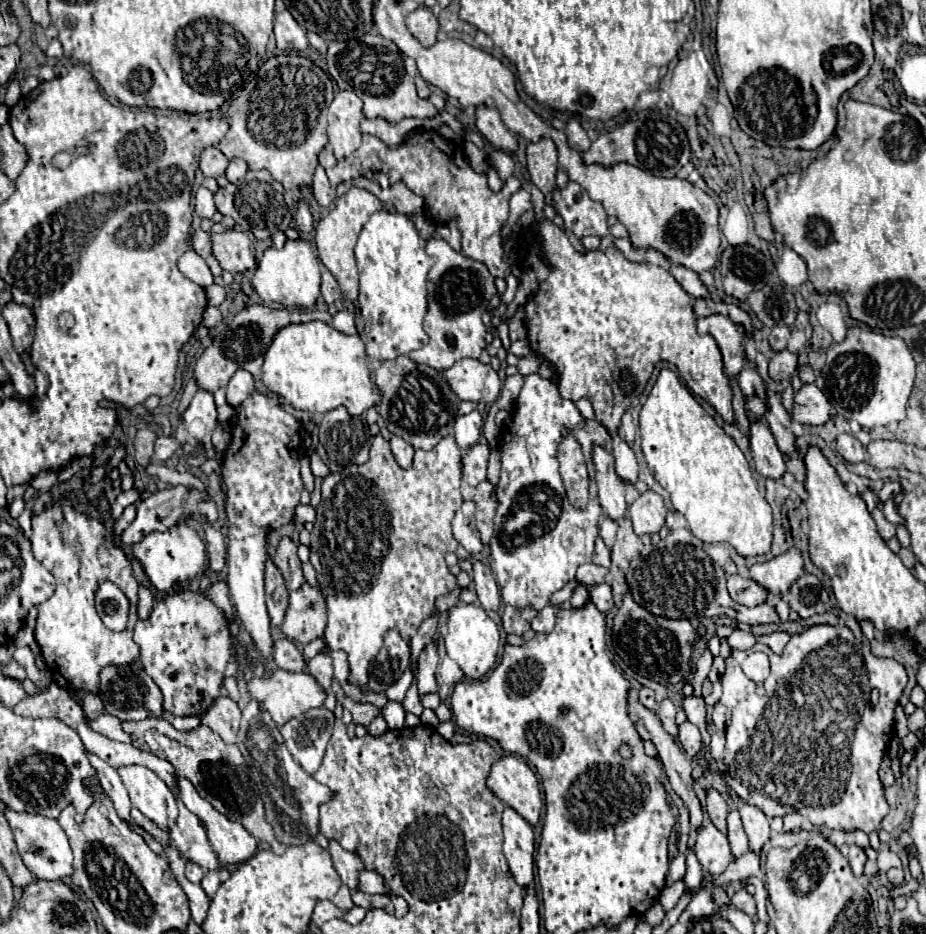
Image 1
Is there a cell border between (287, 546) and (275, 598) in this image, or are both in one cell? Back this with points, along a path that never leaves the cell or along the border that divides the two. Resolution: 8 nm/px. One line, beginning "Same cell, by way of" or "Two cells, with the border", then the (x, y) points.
Two cells, with the border (272, 557), (273, 562), (276, 564), (276, 567), (281, 571), (281, 574), (283, 575), (286, 587), (288, 588), (289, 592)

